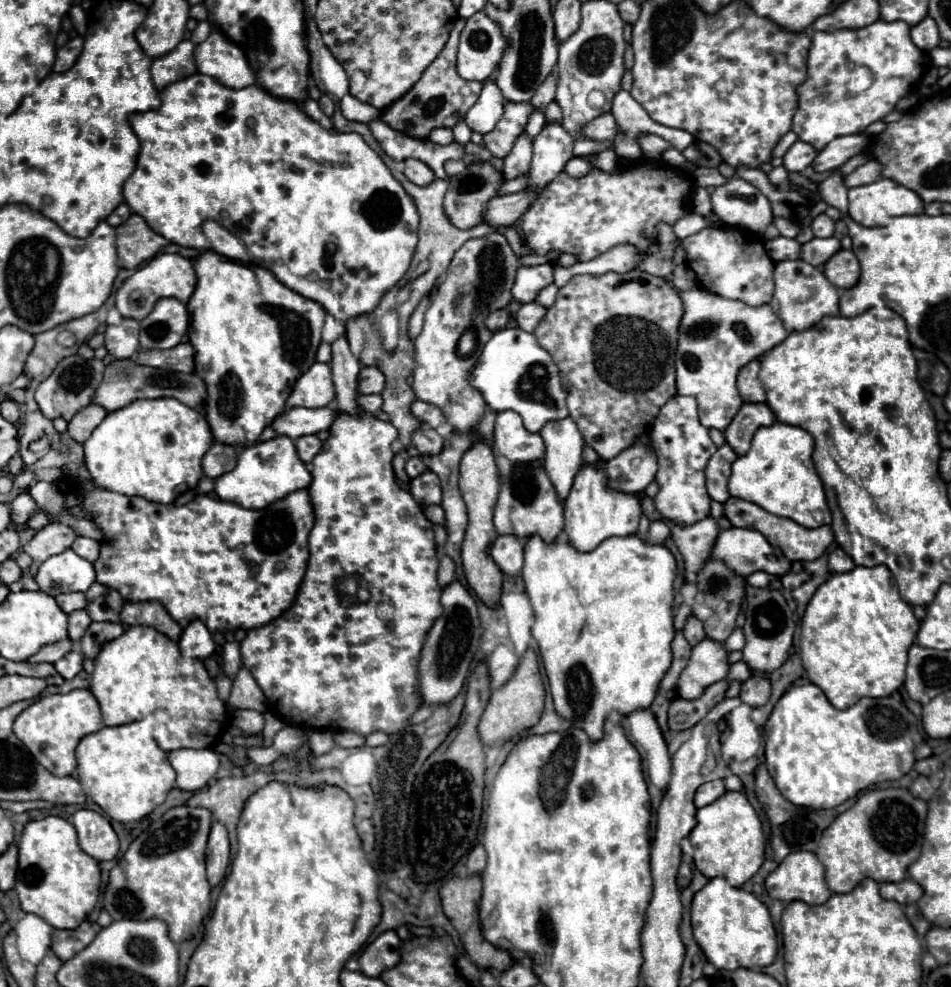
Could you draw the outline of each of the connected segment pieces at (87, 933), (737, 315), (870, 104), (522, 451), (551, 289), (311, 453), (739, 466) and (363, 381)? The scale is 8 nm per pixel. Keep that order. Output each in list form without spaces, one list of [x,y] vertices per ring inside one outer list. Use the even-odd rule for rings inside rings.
[[[84,920],[74,930],[54,930],[52,950],[60,960],[70,960],[78,952],[82,952],[98,932],[100,932],[100,926],[90,920]]]
[[[704,288],[680,292],[680,296],[684,302],[684,318],[680,322],[680,338],[676,350],[678,394],[694,396],[698,400],[698,418],[702,426],[724,432],[726,426],[736,416],[738,408],[742,406],[742,400],[744,402],[766,400],[762,382],[758,380],[762,358],[754,356],[756,350],[772,350],[774,346],[778,346],[782,340],[786,340],[788,332],[782,328],[782,324],[778,324],[778,318],[774,316],[768,304],[752,308],[738,300],[726,300],[714,296]]]
[[[878,20],[866,28],[858,30],[834,30],[834,32],[818,32],[810,34],[812,46],[808,52],[808,78],[796,88],[798,92],[798,110],[794,114],[792,130],[798,138],[816,150],[822,150],[830,140],[848,134],[864,132],[872,122],[882,120],[896,108],[896,102],[916,90],[918,80],[926,72],[928,58],[926,54],[914,46],[910,40],[910,26],[902,20],[884,22]]]
[[[500,412],[494,424],[494,452],[506,456],[512,464],[528,464],[544,456],[544,442],[540,434],[530,434],[522,426],[516,412]]]
[[[550,284],[550,286],[546,286],[546,288],[538,294],[536,302],[542,304],[544,308],[550,308],[550,306],[556,302],[556,294],[558,294],[558,286],[556,286],[556,284]]]
[[[300,436],[296,440],[296,450],[302,462],[310,462],[322,448],[322,442],[318,440],[318,436]]]
[[[774,422],[772,426],[758,428],[750,450],[738,456],[732,464],[728,492],[736,498],[758,504],[774,516],[790,518],[804,528],[814,529],[830,524],[832,516],[826,504],[824,486],[812,464],[812,450],[814,438],[798,426]]]
[[[366,366],[360,372],[360,394],[380,394],[386,386],[384,374],[376,366]]]

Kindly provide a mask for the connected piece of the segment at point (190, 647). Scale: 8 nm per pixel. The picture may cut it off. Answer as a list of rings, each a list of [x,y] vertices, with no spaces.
[[[194,620],[184,628],[184,632],[178,640],[178,646],[186,660],[206,660],[212,656],[212,652],[216,648],[212,634],[200,620]]]

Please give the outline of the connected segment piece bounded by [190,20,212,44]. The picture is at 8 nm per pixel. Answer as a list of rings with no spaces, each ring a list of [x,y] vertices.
[[[204,20],[204,22],[200,22],[198,28],[192,32],[192,38],[190,38],[190,40],[192,40],[194,44],[200,44],[202,40],[206,40],[206,36],[210,34],[210,30],[212,30],[212,24],[210,24],[208,20]]]

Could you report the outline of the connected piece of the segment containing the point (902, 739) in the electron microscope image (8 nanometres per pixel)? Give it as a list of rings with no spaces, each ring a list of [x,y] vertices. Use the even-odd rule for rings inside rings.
[[[816,684],[792,686],[774,706],[768,722],[764,724],[766,734],[766,766],[774,778],[778,790],[786,800],[798,806],[822,810],[836,808],[858,792],[888,780],[898,780],[908,774],[914,766],[914,732],[918,732],[916,716],[904,706],[900,694],[888,698],[862,698],[858,704],[836,710],[824,692]]]

